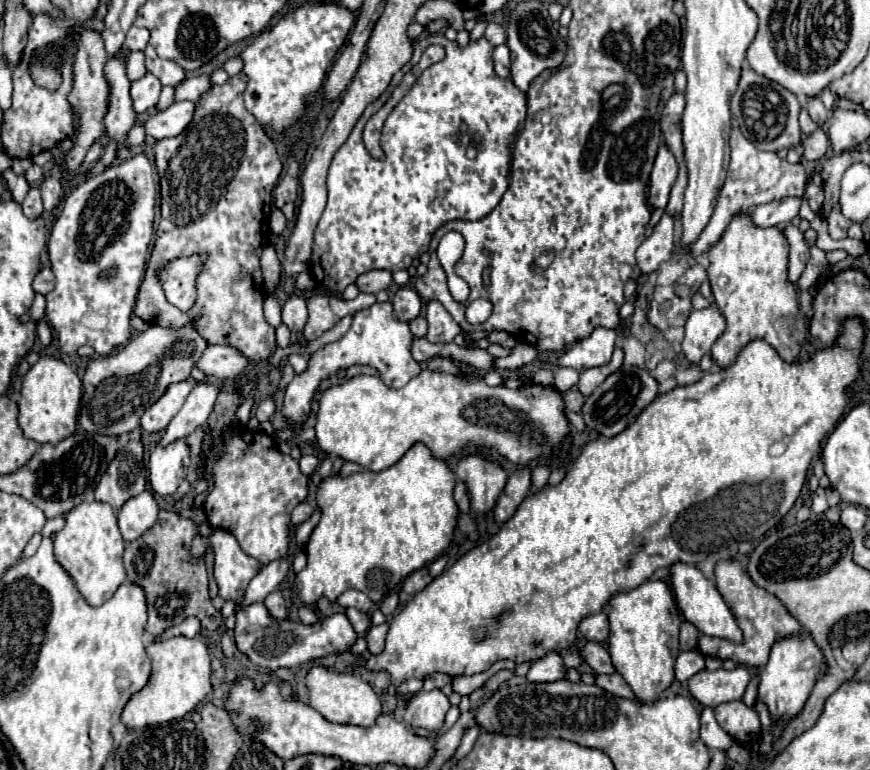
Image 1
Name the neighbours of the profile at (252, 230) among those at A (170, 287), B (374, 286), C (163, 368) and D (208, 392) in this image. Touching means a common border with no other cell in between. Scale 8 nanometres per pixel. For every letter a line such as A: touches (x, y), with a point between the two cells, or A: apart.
A: touches (194, 285)
B: apart
C: touches (184, 325)
D: apart

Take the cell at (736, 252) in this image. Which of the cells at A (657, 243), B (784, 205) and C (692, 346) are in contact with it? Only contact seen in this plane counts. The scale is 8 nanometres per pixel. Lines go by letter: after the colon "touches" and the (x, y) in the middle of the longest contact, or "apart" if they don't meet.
A: apart
B: touches (760, 225)
C: touches (723, 319)

